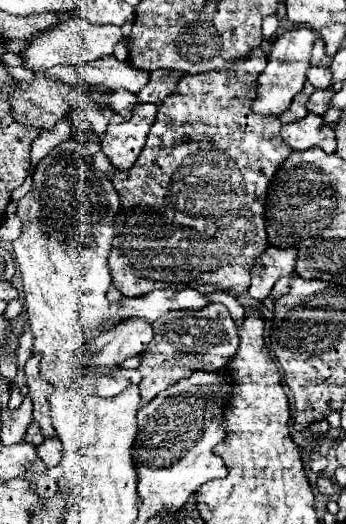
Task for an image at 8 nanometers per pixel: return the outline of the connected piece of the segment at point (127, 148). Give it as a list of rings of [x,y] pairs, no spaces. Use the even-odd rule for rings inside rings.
[[[138,104],[130,120],[120,120],[120,116],[110,118],[100,148],[116,170],[128,170],[134,166],[146,144],[148,130],[156,120],[156,112],[156,104]]]

